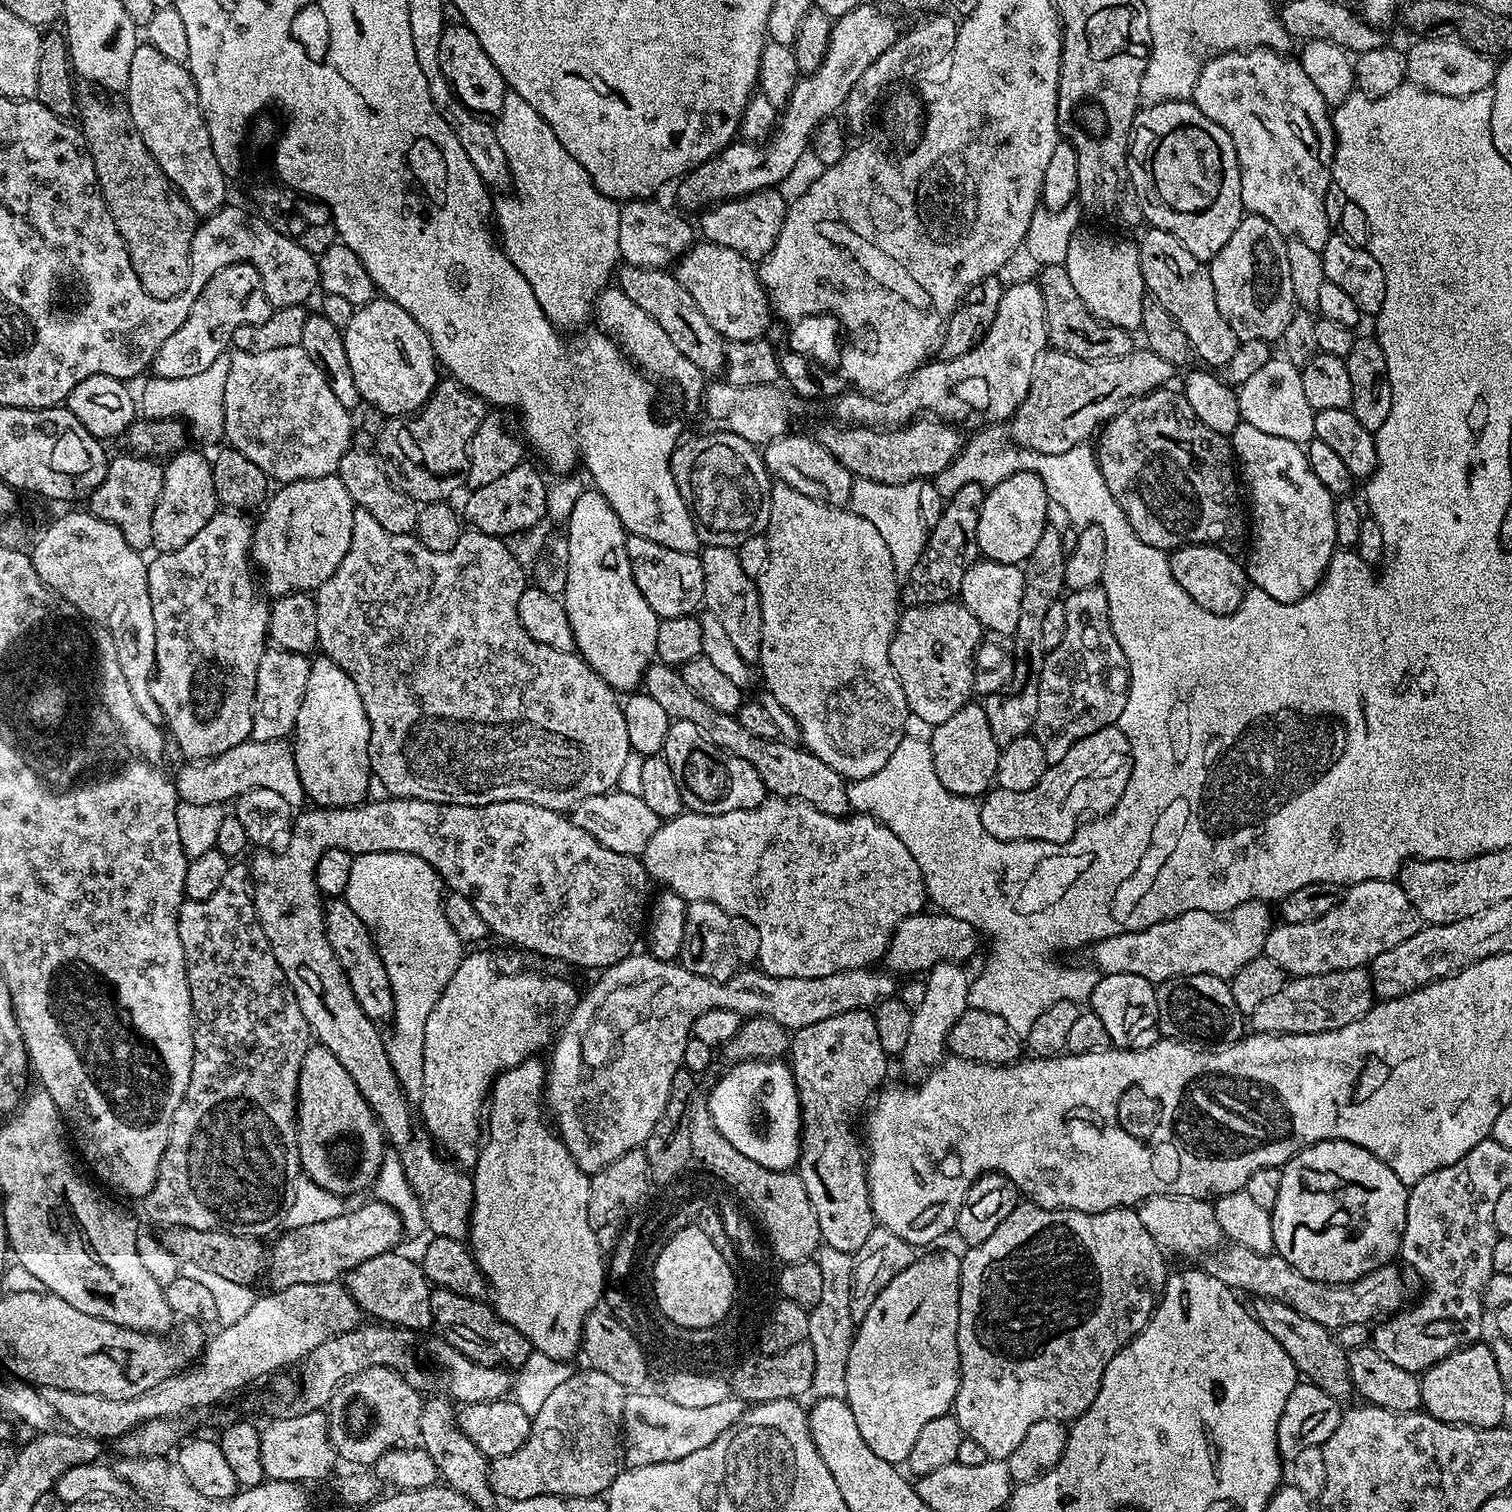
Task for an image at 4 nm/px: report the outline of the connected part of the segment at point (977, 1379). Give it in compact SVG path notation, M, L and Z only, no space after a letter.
M1031 1206L1021 1207L1018 1215L1010 1218L1010 1222L1006 1222L1006 1226L1002 1226L1002 1230L990 1238L990 1242L975 1249L971 1255L967 1257L964 1266L964 1313L960 1323L962 1370L954 1415L967 1431L980 1440L988 1455L1008 1458L1011 1457L1014 1446L1022 1442L1022 1434L1026 1434L1030 1426L1043 1420L1075 1422L1086 1414L1086 1410L1090 1410L1090 1406L1094 1406L1094 1398L1098 1398L1098 1390L1102 1390L1106 1374L1110 1366L1114 1366L1118 1354L1122 1354L1122 1350L1135 1341L1141 1332L1145 1332L1155 1318L1157 1307L1174 1279L1174 1260L1166 1254L1166 1250L1162 1250L1158 1238L1154 1238L1154 1230L1150 1230L1147 1217L1139 1211L1095 1216L1069 1208L1061 1208L1058 1212L1043 1212Z

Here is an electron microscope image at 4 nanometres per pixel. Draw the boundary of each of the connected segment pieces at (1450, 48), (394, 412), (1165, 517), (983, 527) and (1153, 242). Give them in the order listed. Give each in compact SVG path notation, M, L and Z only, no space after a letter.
M1420 38L1412 49L1407 49L1408 80L1425 88L1427 92L1437 92L1443 96L1469 96L1479 92L1487 92L1496 83L1497 61L1493 57L1482 54L1470 46L1462 46L1462 42L1450 42L1446 38Z
M374 298L369 304L359 305L356 313L350 318L350 322L342 329L344 333L344 341L346 342L346 358L350 362L350 374L354 374L354 386L358 386L358 394L361 401L365 405L377 408L379 412L383 412L385 417L389 416L406 416L414 412L420 411L424 407L426 401L432 396L438 383L438 375L436 376L436 368L438 372L438 361L436 352L432 349L430 338L426 334L426 330L422 330L422 326L418 326L418 322L414 322L414 318L410 318L410 314L406 314L406 310L402 310L402 306L398 306L393 300L387 298Z
M1165 386L1163 388L1156 388L1144 396L1139 396L1137 400L1128 401L1125 408L1113 420L1109 420L1103 428L1099 429L1098 439L1094 444L1094 451L1096 454L1096 465L1100 467L1100 473L1110 490L1110 494L1114 494L1118 506L1122 506L1122 514L1126 514L1126 522L1130 522L1134 534L1138 534L1138 538L1142 538L1142 542L1146 542L1158 550L1175 550L1184 547L1186 544L1214 544L1224 552L1240 554L1245 551L1246 508L1245 505L1244 508L1240 505L1240 492L1242 496L1242 488L1238 483L1238 472L1234 467L1234 453L1229 437L1210 430L1210 426L1205 426L1199 420L1198 414L1194 414L1194 410L1190 407L1190 402L1186 402L1183 391L1176 389L1175 392L1172 386Z
M1012 472L1010 478L987 489L978 518L980 556L994 562L1023 565L1049 523L1048 508L1046 486L1042 486L1042 478L1033 472Z
M1149 227L1147 231L1148 233L1138 240L1140 269L1147 295L1162 306L1166 306L1166 310L1170 310L1170 318L1174 318L1174 322L1182 326L1182 334L1186 334L1190 342L1192 355L1197 361L1200 359L1204 363L1201 365L1212 370L1223 369L1224 364L1230 362L1230 358L1234 358L1241 341L1234 334L1234 330L1230 330L1230 322L1222 318L1222 310L1218 310L1218 298L1214 298L1214 282L1208 273L1208 264L1194 258L1194 254L1190 254L1190 250L1186 250L1186 246L1182 246L1182 242L1174 238L1174 234L1154 227Z

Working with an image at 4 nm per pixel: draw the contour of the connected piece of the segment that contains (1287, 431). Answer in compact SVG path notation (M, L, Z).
M1274 356L1237 389L1241 421L1266 434L1304 446L1315 437L1315 412L1303 393L1300 368L1287 358Z

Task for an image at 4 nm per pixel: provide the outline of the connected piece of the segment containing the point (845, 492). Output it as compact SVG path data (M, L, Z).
M789 434L779 436L776 440L763 445L764 465L779 483L798 490L798 494L806 494L806 498L814 498L819 504L828 504L832 508L842 508L849 503L854 477L826 446L822 446L811 435L795 436Z

